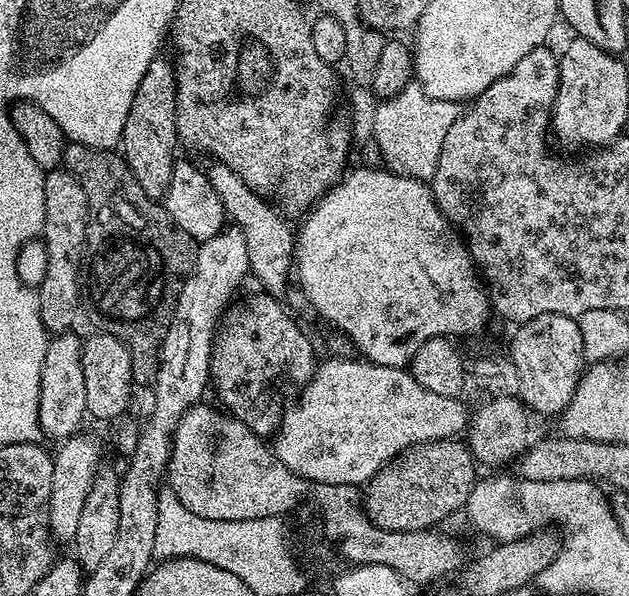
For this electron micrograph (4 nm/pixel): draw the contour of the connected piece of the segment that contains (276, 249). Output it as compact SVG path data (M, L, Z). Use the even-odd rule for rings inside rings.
M212 162L206 168L209 185L221 197L226 218L236 227L243 228L245 249L249 253L250 274L260 283L262 290L268 295L282 296L287 282L293 279L293 264L295 262L296 232L290 227L288 220L268 200L258 195L233 169L224 163Z

